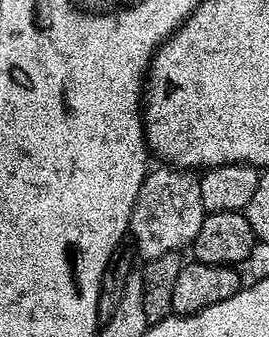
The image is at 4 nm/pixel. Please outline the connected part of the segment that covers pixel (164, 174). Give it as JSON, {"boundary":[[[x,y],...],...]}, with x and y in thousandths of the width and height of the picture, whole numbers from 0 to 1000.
{"boundary":[[[636,490],[565,499],[532,531],[509,573],[509,596],[487,635],[483,706],[502,706],[498,742],[535,772],[580,769],[613,751],[677,748],[680,733],[721,724],[762,635],[747,608],[747,549],[736,528],[699,504]]]}

